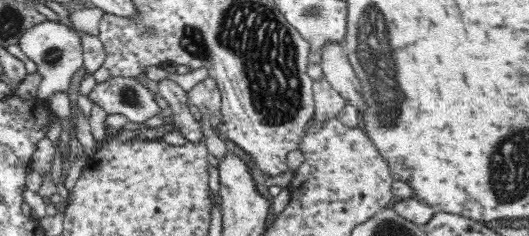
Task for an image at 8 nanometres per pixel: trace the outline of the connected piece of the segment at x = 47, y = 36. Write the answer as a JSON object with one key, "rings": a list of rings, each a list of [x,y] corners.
{"rings":[[[46,20],[28,28],[18,44],[20,50],[37,64],[37,71],[42,74],[42,81],[37,88],[37,97],[47,99],[54,92],[67,92],[70,78],[80,70],[83,64],[83,52],[78,30],[66,21],[54,22]]]}

